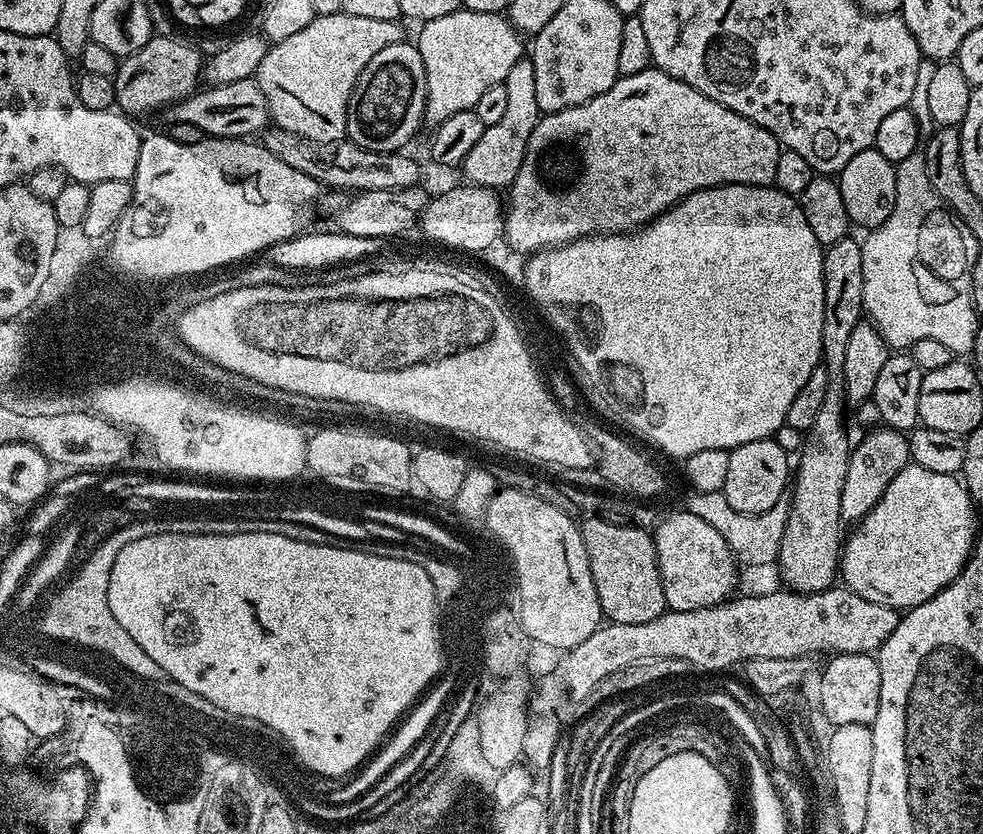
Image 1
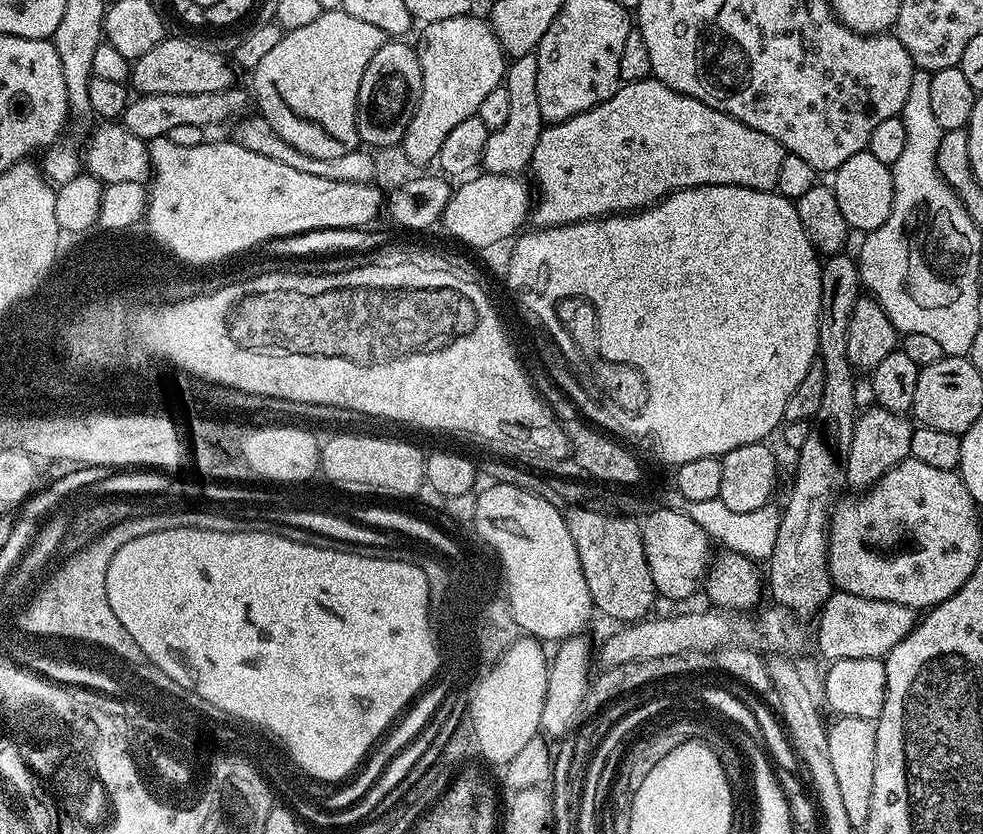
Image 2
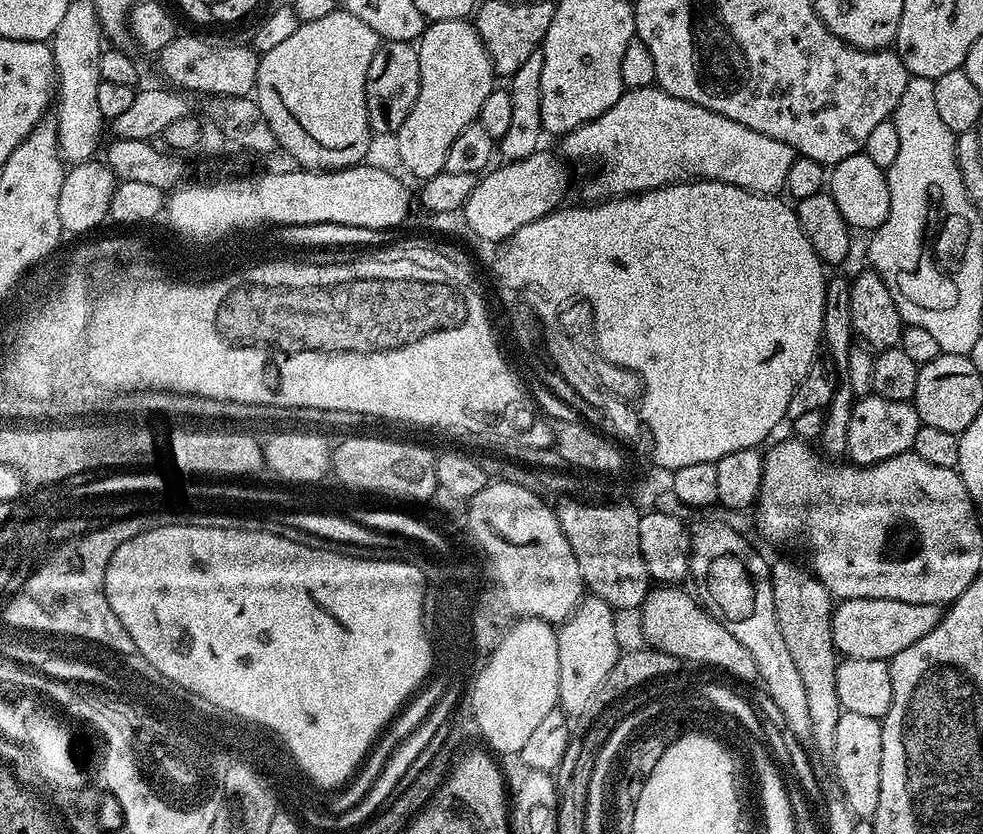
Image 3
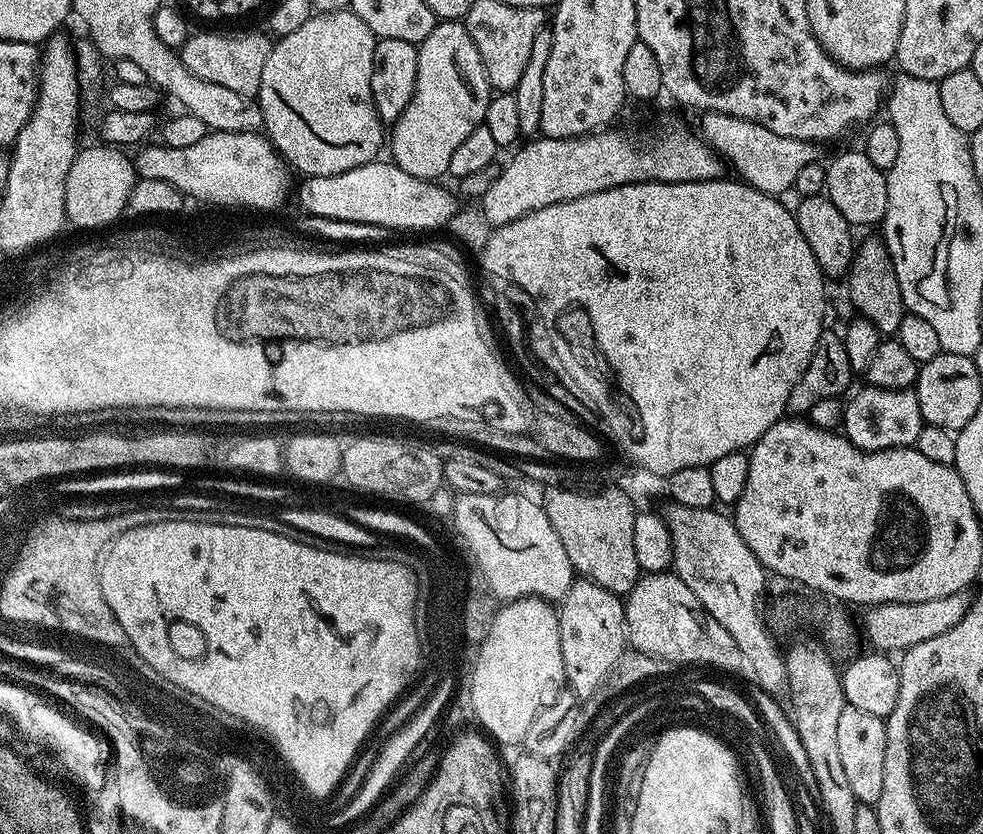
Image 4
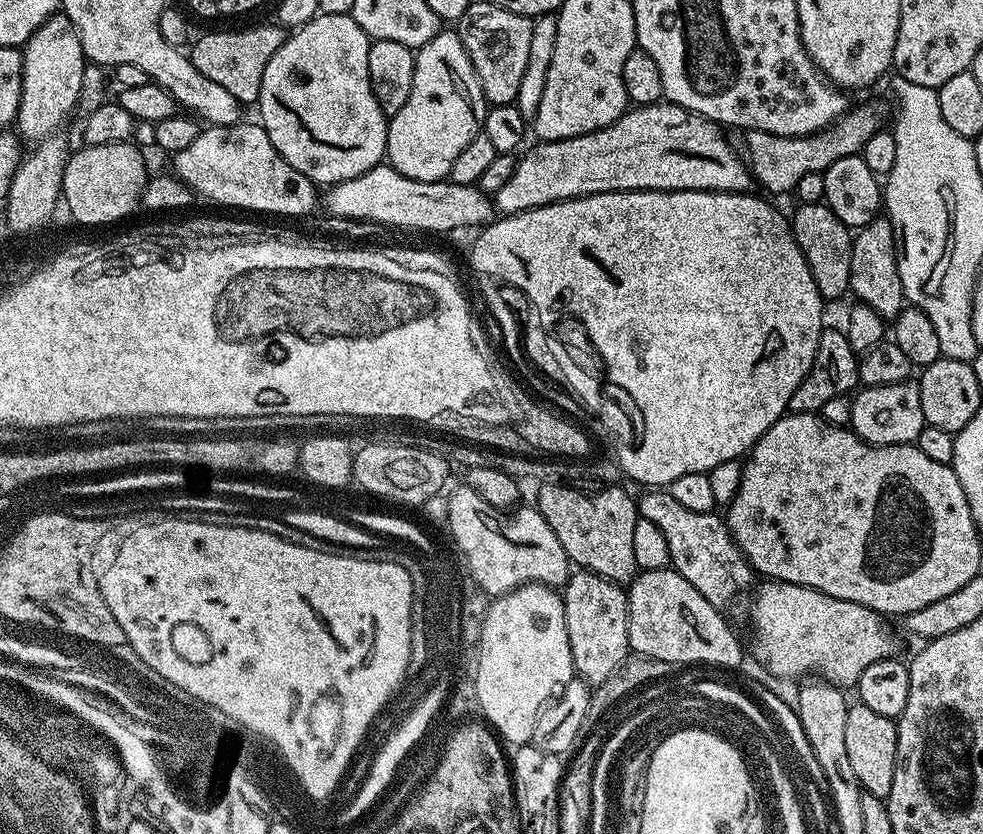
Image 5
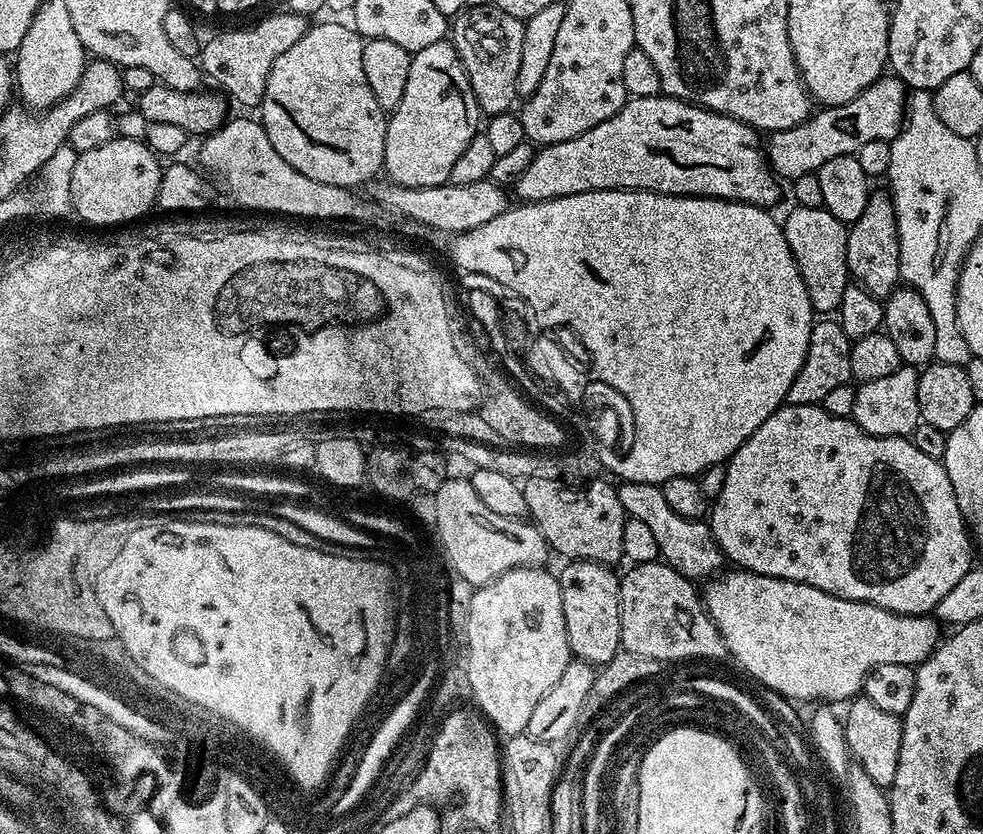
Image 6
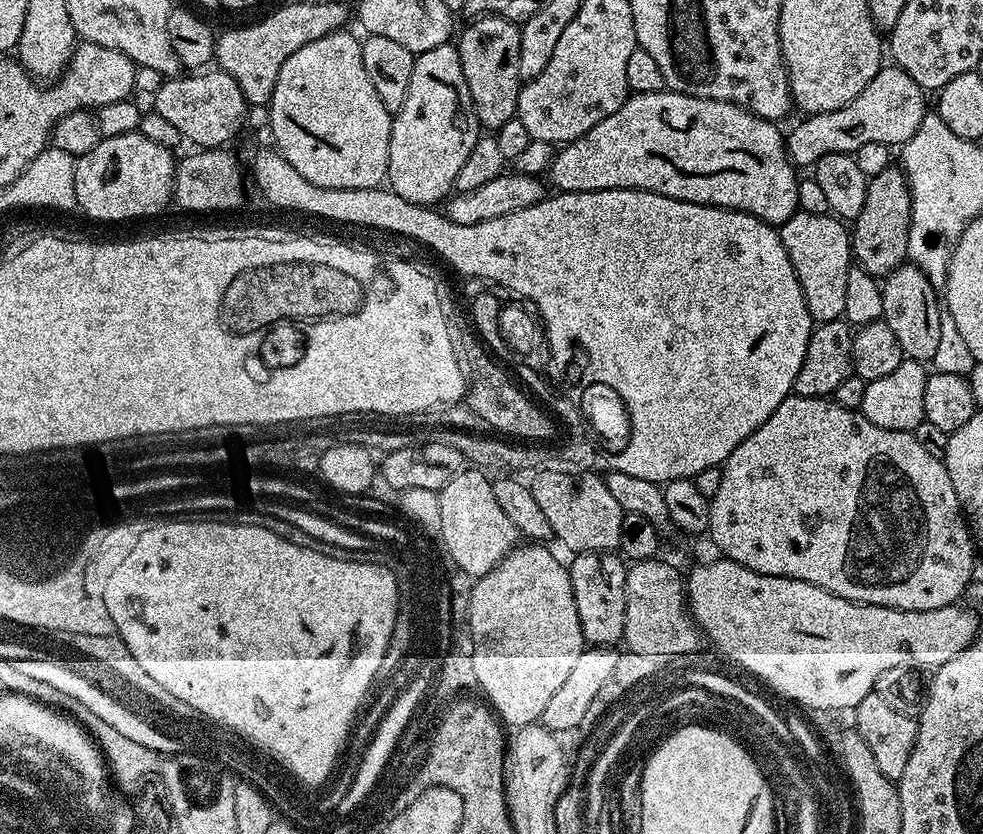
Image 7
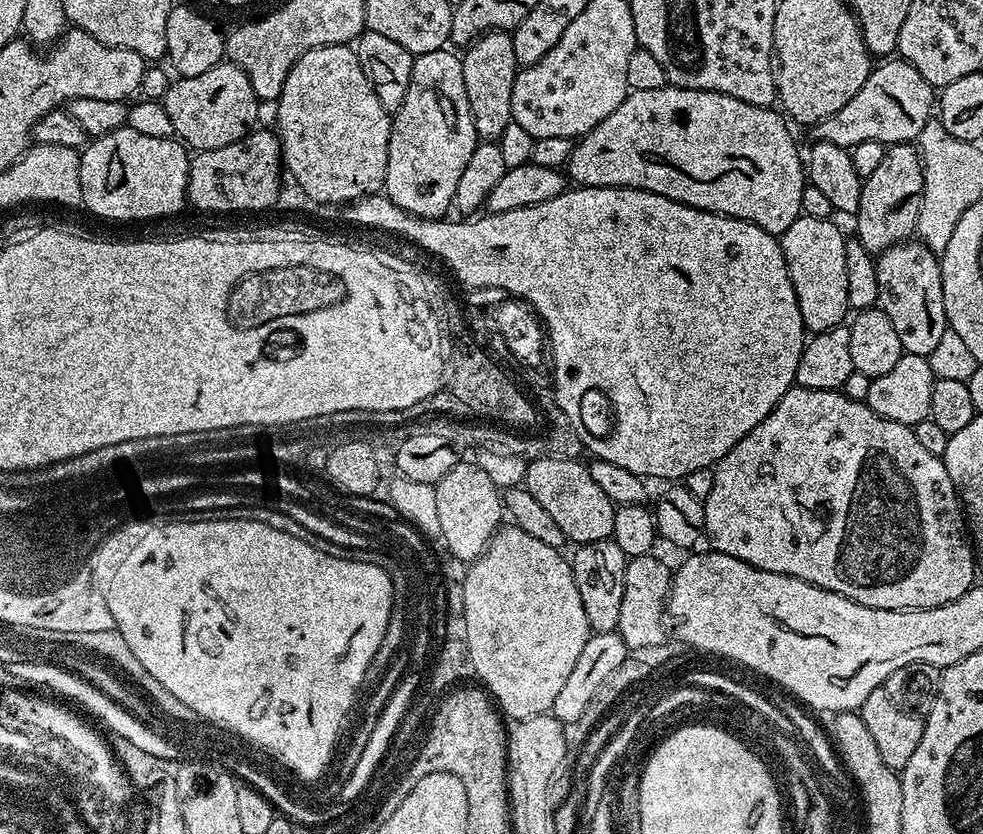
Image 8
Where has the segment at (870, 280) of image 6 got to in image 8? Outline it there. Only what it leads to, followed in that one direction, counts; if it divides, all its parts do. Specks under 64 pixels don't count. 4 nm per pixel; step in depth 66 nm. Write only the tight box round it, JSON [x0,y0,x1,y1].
[854,143,924,254]

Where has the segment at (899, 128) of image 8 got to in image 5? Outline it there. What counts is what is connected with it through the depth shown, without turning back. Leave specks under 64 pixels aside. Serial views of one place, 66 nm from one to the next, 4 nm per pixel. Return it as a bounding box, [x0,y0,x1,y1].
[746,104,884,193]

